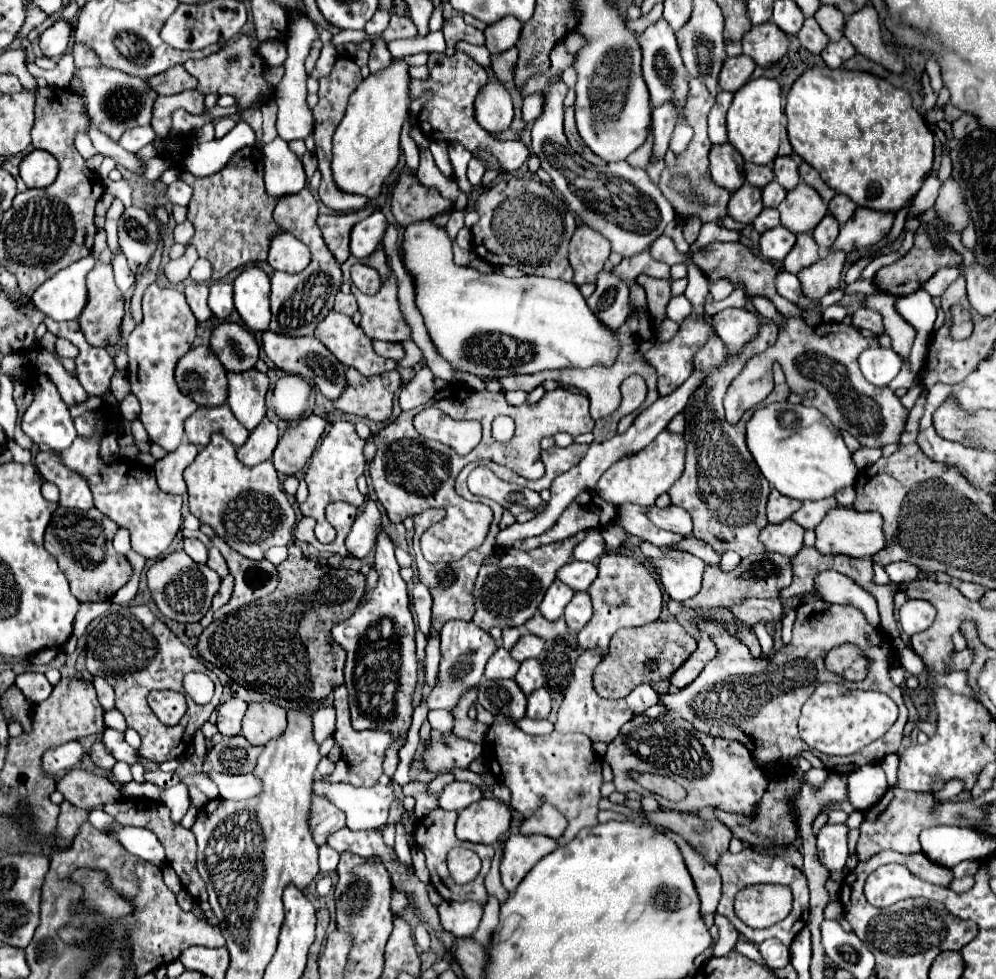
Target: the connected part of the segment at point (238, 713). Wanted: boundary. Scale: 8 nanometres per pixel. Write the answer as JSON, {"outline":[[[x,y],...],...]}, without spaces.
{"outline":[[[230,698],[218,708],[216,726],[222,736],[236,736],[240,734],[240,722],[246,712],[246,702],[240,698]]]}

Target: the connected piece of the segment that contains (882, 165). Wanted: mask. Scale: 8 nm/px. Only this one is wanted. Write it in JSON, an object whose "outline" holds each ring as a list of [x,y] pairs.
{"outline":[[[812,66],[788,92],[786,118],[788,138],[794,152],[802,156],[802,160],[806,160],[830,188],[850,196],[858,206],[898,212],[920,190],[932,170],[934,134],[920,112],[912,106],[910,94],[880,76],[860,70]]]}

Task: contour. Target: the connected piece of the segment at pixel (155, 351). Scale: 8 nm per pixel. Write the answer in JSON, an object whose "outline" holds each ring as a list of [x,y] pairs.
{"outline":[[[156,283],[150,284],[144,292],[142,313],[142,324],[136,326],[126,340],[130,356],[128,378],[132,384],[132,394],[140,400],[140,420],[150,440],[160,444],[164,450],[176,450],[184,440],[184,420],[198,408],[178,390],[174,380],[176,362],[192,348],[196,318],[182,292],[174,288],[162,290]]]}

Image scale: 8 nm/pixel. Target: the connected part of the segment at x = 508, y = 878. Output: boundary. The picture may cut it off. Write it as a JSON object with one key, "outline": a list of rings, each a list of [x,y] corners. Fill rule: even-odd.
{"outline":[[[510,834],[504,840],[504,854],[500,860],[500,874],[502,884],[508,892],[514,892],[522,878],[532,870],[532,866],[544,858],[546,854],[558,848],[556,840],[550,836],[524,836],[524,834]]]}

